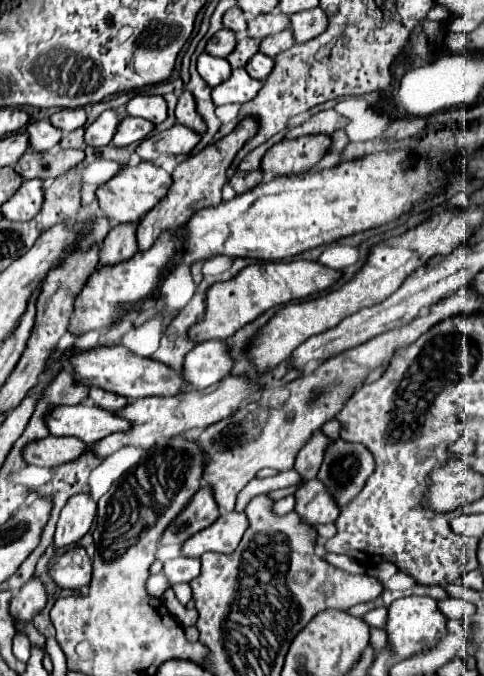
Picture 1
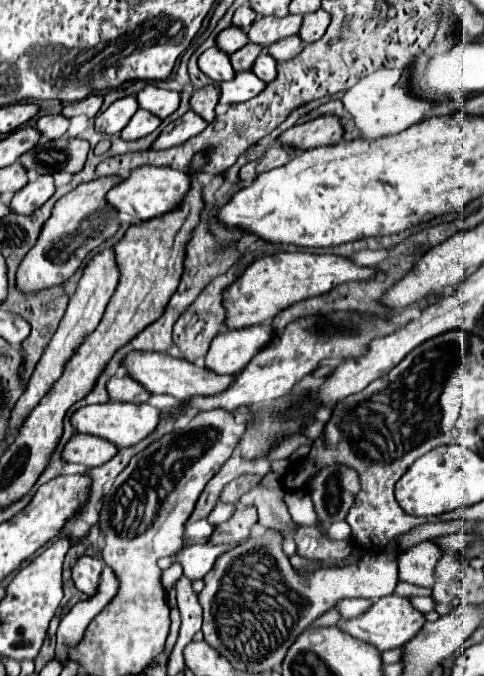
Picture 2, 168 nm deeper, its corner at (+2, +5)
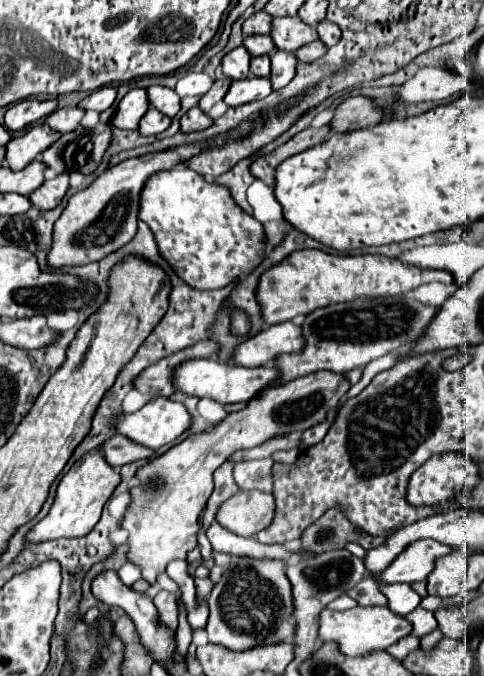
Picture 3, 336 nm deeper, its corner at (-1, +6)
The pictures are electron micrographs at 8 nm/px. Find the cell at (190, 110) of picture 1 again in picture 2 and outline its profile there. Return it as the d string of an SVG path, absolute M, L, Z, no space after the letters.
M208 85L208 87L202 87L198 89L192 99L190 99L190 107L192 111L196 111L200 117L204 117L204 121L212 121L214 119L214 107L220 99L220 89L214 87L214 85Z

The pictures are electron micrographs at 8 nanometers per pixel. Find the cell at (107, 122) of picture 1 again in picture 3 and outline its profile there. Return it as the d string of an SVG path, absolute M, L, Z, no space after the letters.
M143 88L129 90L117 104L115 116L111 118L111 124L115 128L123 130L137 130L141 116L149 110L149 100L145 96Z

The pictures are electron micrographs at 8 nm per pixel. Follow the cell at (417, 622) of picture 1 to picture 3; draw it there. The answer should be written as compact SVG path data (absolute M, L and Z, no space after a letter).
M355 606L345 612L331 612L329 608L325 608L319 620L319 640L321 642L335 640L341 652L347 656L367 654L371 650L387 650L391 644L399 642L411 632L413 632L411 622L401 614L395 614L389 606Z

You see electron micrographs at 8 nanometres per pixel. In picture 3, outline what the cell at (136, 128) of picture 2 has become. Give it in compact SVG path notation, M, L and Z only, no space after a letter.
M149 108L139 122L139 134L141 136L155 136L155 134L161 134L163 130L167 130L169 124L171 124L169 116L157 112L155 108Z

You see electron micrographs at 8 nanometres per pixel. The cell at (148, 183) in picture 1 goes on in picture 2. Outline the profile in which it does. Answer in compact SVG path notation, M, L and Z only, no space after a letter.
M138 167L130 173L128 179L124 179L120 185L116 185L110 193L108 193L108 201L120 211L120 213L128 213L134 223L142 223L142 221L150 221L154 217L166 215L170 211L174 211L176 207L180 207L182 199L186 197L186 193L190 191L190 175L184 171L176 171L170 167Z

